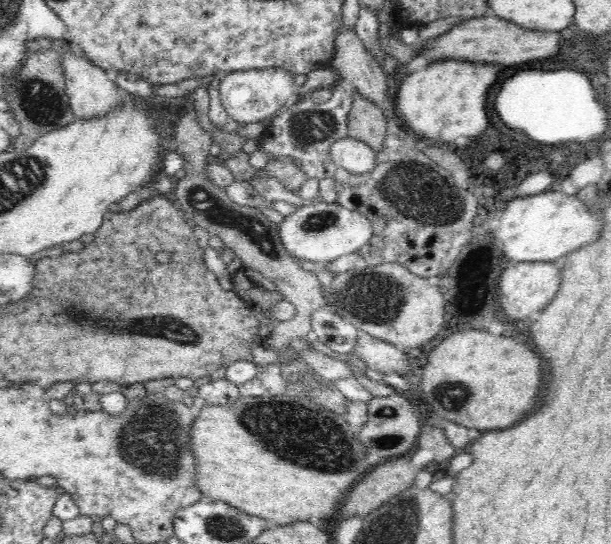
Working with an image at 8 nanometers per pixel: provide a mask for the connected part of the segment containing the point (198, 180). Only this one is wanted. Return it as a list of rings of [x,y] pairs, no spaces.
[[[192,107],[181,114],[174,126],[175,151],[185,161],[186,175],[175,181],[173,200],[188,218],[194,220],[209,232],[217,235],[226,246],[234,251],[245,267],[254,269],[273,281],[283,297],[296,307],[296,316],[290,321],[282,321],[274,329],[272,336],[266,338],[265,344],[276,353],[280,353],[290,345],[290,341],[308,335],[311,329],[311,315],[318,309],[326,308],[326,298],[322,295],[322,283],[314,273],[300,267],[298,260],[285,250],[279,234],[279,224],[270,222],[258,208],[246,207],[234,203],[224,188],[214,184],[206,176],[208,156],[212,147],[211,132],[205,132],[197,122],[197,115]]]

